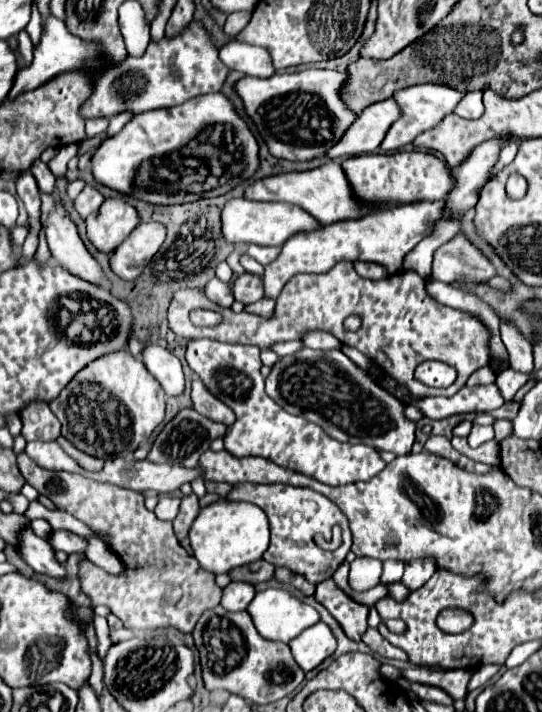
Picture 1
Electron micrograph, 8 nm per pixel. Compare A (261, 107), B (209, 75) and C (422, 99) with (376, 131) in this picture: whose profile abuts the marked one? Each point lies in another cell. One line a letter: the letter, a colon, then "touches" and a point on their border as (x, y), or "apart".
A: touches (343, 135)
B: apart
C: touches (393, 123)

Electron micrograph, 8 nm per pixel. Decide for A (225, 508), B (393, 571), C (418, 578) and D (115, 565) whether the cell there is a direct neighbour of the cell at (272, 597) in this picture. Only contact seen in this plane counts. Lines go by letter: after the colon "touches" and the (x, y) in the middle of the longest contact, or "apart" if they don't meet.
A: apart
B: apart
C: apart
D: apart

